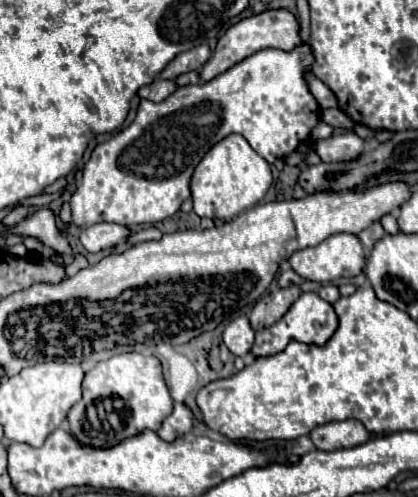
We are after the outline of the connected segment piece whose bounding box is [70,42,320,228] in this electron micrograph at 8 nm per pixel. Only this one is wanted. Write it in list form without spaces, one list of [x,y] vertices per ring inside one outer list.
[[[308,42],[298,44],[294,50],[284,52],[278,48],[264,48],[244,58],[224,74],[210,82],[180,86],[172,96],[162,102],[142,100],[134,122],[98,144],[84,166],[84,176],[78,190],[72,194],[72,222],[80,228],[96,222],[116,222],[122,226],[134,224],[156,224],[180,210],[180,204],[190,196],[190,178],[196,164],[204,154],[224,140],[228,134],[242,134],[250,146],[268,162],[274,164],[278,158],[290,156],[302,142],[310,138],[312,128],[320,122],[320,106],[308,90],[306,74],[312,70],[314,54]]]

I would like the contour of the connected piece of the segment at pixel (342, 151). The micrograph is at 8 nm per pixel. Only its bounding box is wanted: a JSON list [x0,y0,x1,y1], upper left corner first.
[316,129,364,162]

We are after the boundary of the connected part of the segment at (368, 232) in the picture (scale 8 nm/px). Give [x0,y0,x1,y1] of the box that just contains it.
[358,222,386,252]

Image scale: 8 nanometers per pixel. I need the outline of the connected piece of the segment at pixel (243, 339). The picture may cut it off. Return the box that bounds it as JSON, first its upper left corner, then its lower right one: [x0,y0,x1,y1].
[224,316,254,356]

